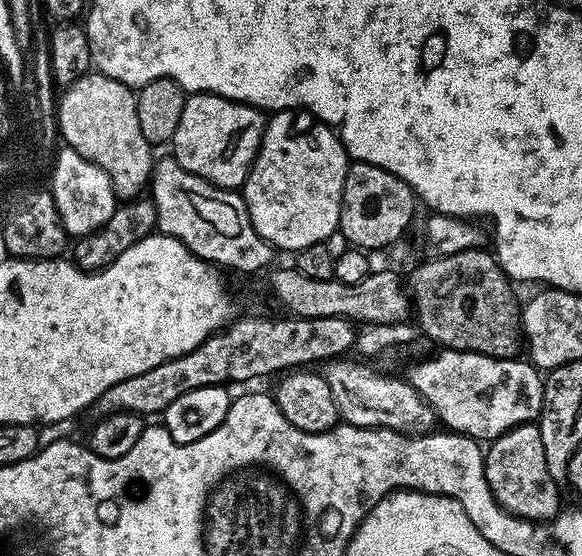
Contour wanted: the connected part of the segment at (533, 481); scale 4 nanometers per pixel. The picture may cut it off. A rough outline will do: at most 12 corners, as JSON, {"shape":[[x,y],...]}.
{"shape":[[537,422],[485,448],[488,489],[518,519],[560,510]]}

